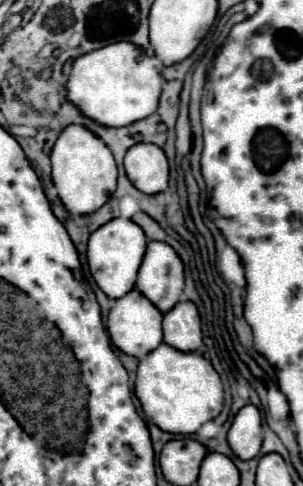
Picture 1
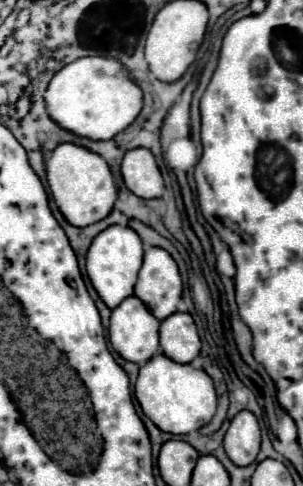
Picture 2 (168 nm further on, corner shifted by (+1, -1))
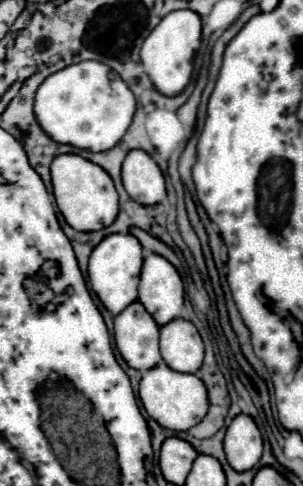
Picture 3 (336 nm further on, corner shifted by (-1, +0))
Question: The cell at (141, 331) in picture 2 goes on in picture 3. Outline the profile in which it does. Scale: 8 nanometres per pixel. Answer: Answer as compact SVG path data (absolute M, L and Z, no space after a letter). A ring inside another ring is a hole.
M140 301L130 303L116 315L114 341L124 361L134 369L152 369L162 361L158 349L158 325Z

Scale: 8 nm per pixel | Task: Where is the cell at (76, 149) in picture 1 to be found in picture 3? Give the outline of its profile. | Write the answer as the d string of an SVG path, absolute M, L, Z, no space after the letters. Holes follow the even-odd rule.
M58 155L50 165L54 197L66 223L76 231L98 231L108 227L118 215L118 193L110 175L96 163L80 155Z

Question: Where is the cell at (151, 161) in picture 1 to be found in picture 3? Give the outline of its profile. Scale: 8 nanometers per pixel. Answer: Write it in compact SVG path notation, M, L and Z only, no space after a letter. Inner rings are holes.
M130 151L126 155L122 183L128 195L142 205L156 205L166 197L164 175L146 151Z

